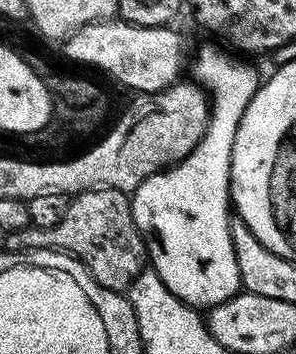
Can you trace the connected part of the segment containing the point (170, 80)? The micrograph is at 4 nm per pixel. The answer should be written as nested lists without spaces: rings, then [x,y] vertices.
[[[122,20],[91,22],[82,26],[62,43],[63,54],[75,62],[96,66],[111,78],[116,78],[131,92],[155,94],[180,81],[179,69],[184,69],[183,38],[167,26],[134,26]]]

